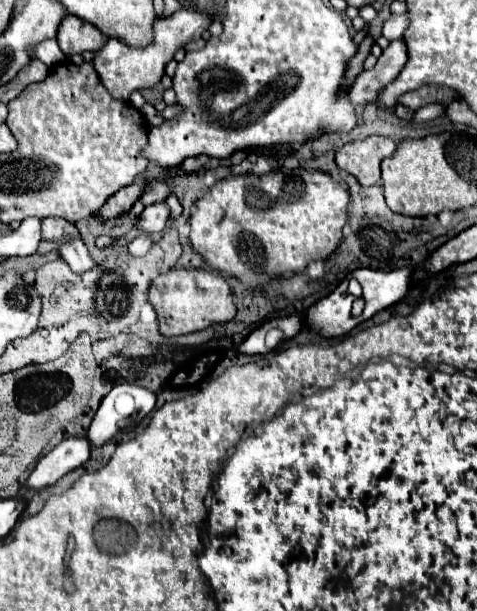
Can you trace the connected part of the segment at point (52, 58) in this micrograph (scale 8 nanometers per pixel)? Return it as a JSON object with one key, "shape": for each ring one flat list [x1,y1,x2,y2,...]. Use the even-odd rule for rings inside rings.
{"shape":[[51,39,51,41,43,41,39,43,37,47,31,47,31,59,39,59,43,61,47,67,55,67,57,63,61,63,65,59,63,51,59,49,57,41]]}

